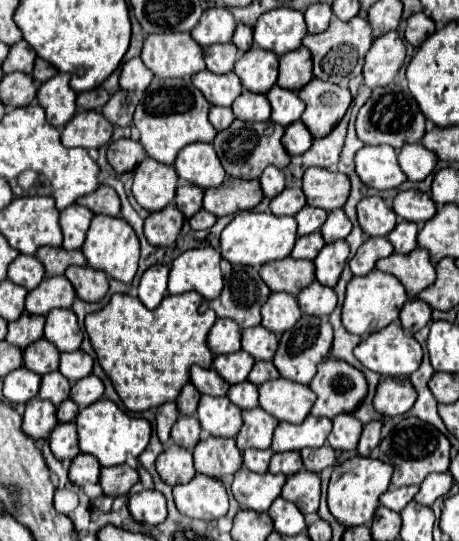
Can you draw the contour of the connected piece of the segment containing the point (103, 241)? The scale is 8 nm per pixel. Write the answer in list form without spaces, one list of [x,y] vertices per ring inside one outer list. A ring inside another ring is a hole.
[[[98,214],[92,218],[90,230],[86,234],[86,240],[80,248],[88,260],[88,264],[96,270],[106,272],[110,278],[120,280],[124,284],[130,284],[136,270],[138,270],[138,258],[140,258],[140,242],[136,238],[136,232],[124,218],[110,218],[104,214]]]

